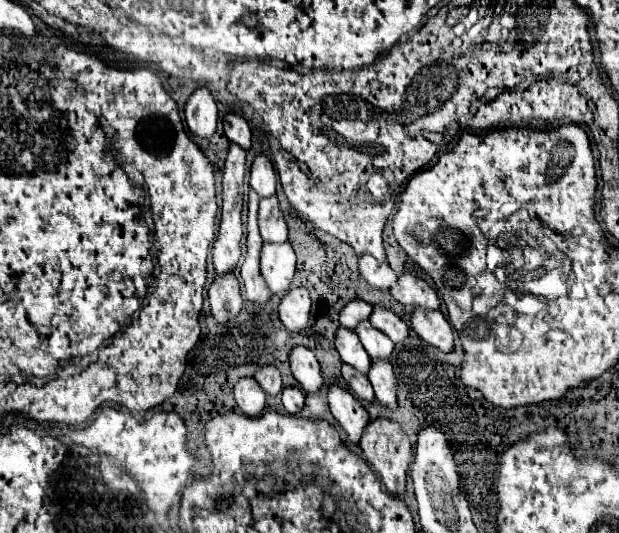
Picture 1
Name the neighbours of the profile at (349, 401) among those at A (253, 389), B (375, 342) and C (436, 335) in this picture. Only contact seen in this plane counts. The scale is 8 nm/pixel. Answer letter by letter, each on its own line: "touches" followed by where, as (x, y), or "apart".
A: apart
B: apart
C: apart

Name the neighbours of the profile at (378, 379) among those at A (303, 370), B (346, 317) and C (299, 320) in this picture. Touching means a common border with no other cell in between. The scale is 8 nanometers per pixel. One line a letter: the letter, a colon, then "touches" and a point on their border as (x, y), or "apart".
A: apart
B: apart
C: apart

